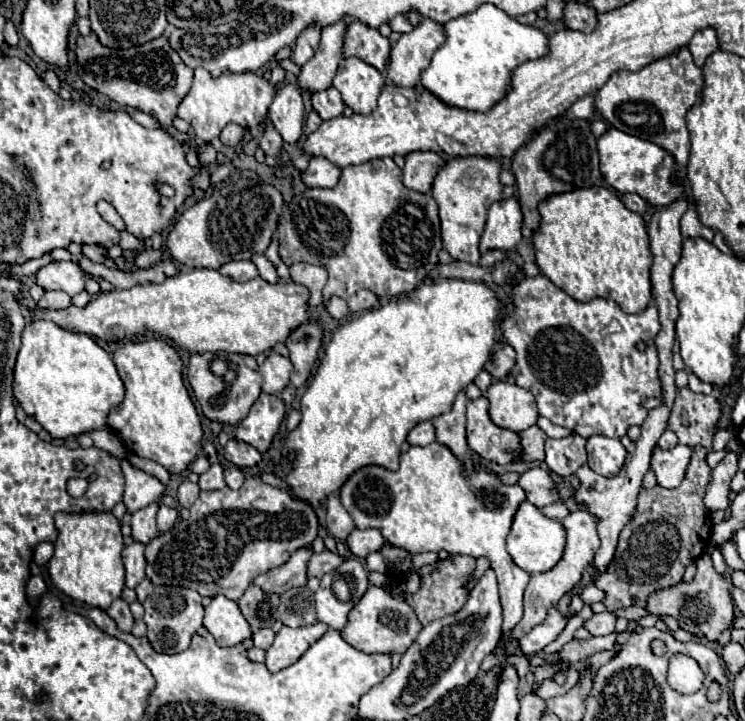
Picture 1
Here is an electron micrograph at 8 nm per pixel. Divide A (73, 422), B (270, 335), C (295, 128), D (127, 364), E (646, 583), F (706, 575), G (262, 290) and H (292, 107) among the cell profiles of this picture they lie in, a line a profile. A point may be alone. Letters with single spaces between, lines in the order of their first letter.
A
B G
C H
D
E
F

